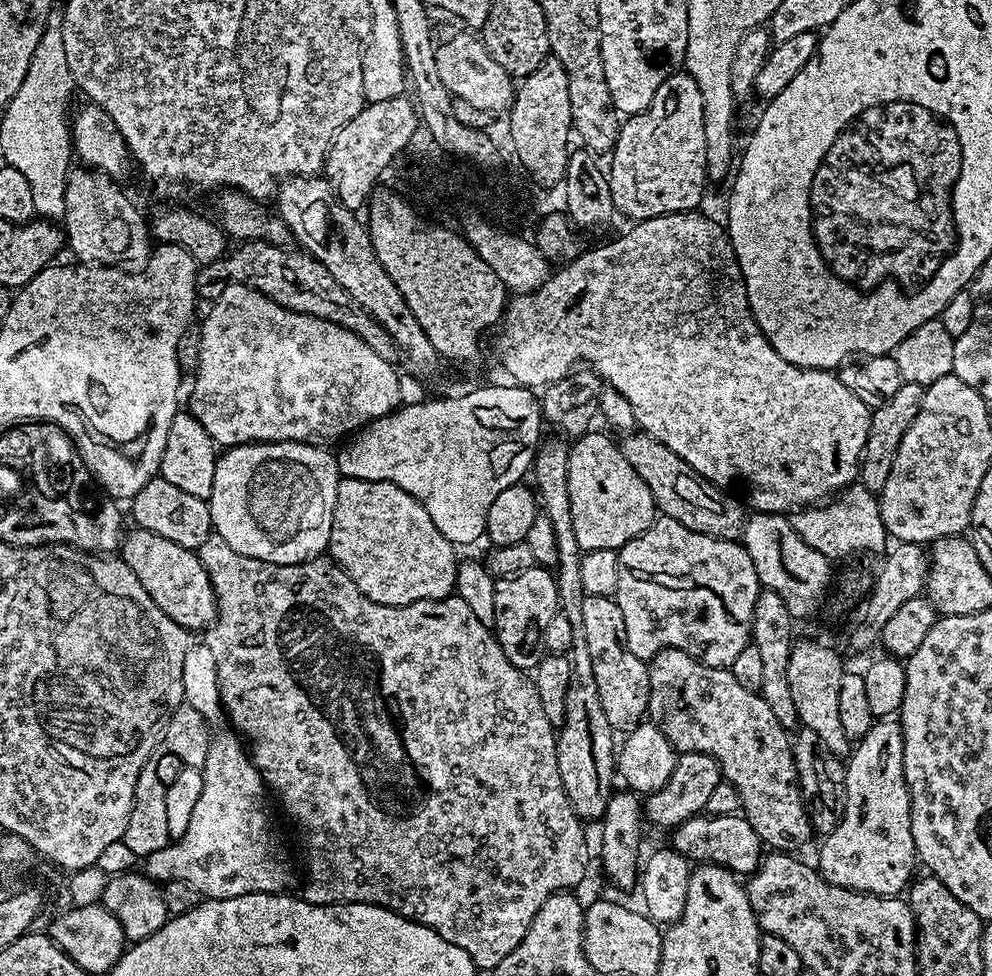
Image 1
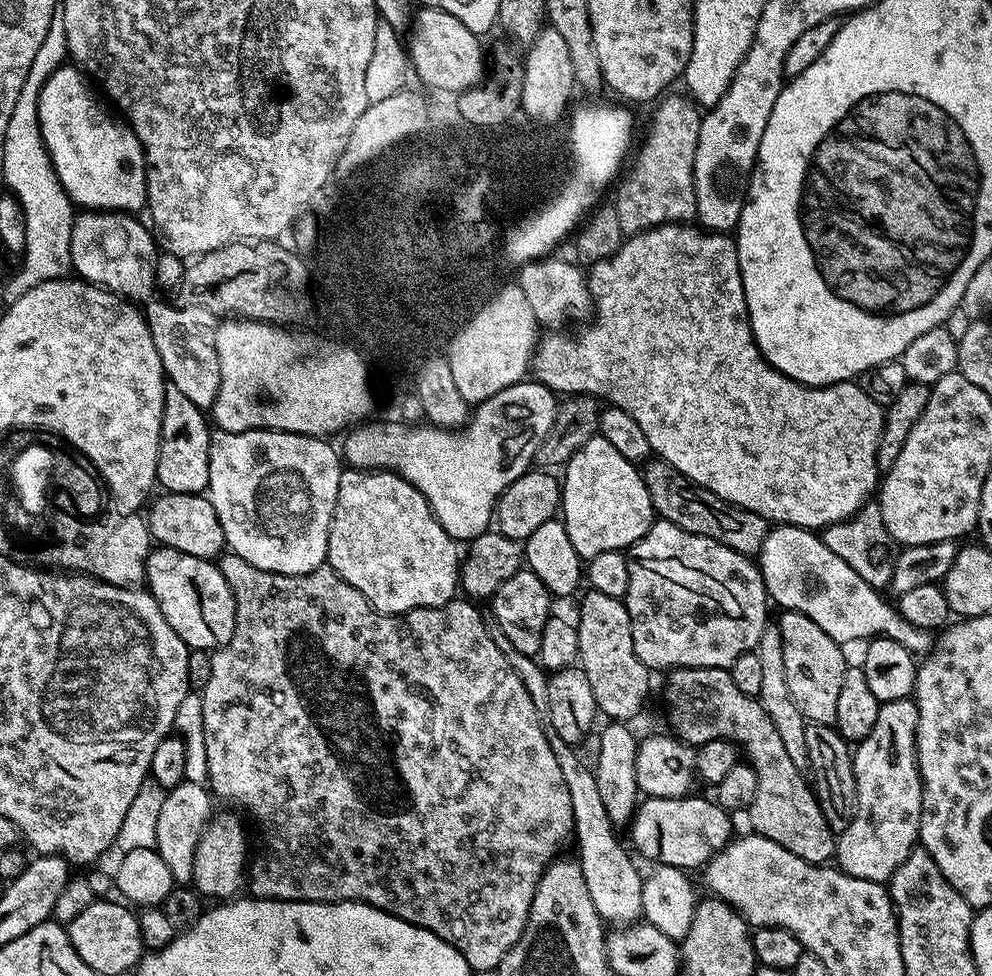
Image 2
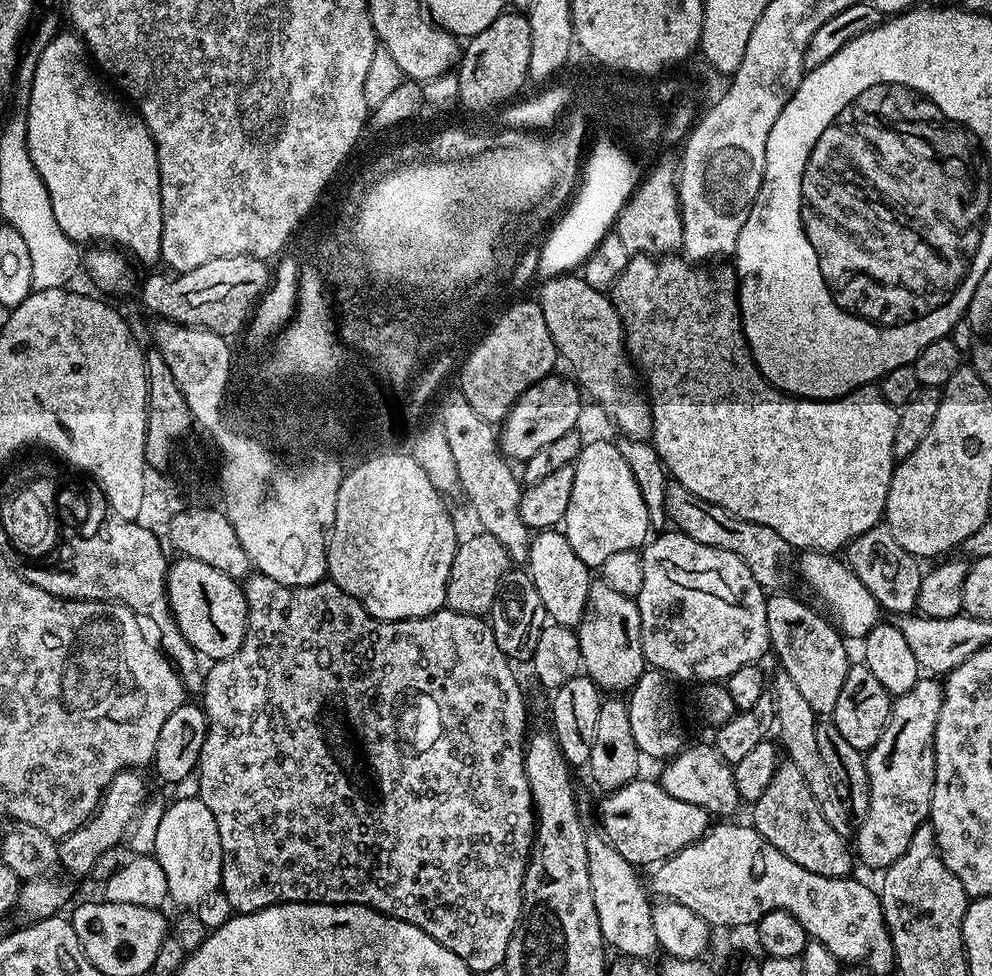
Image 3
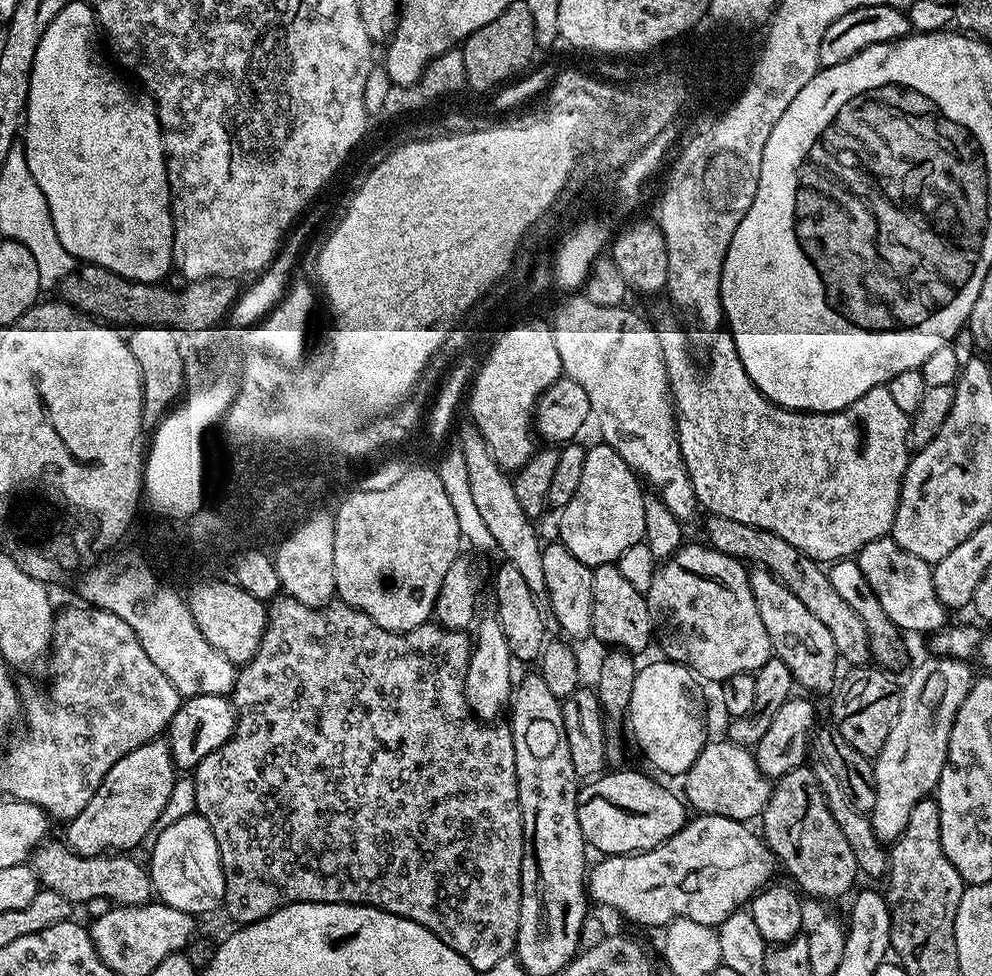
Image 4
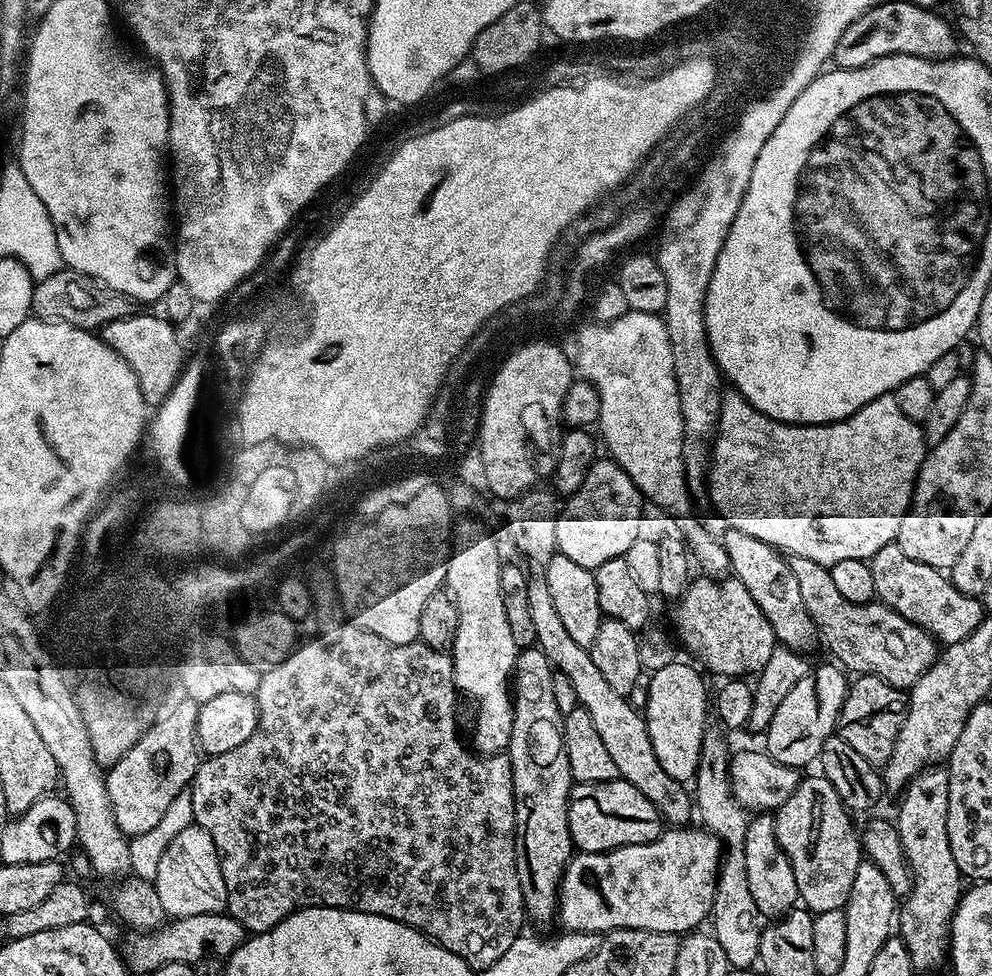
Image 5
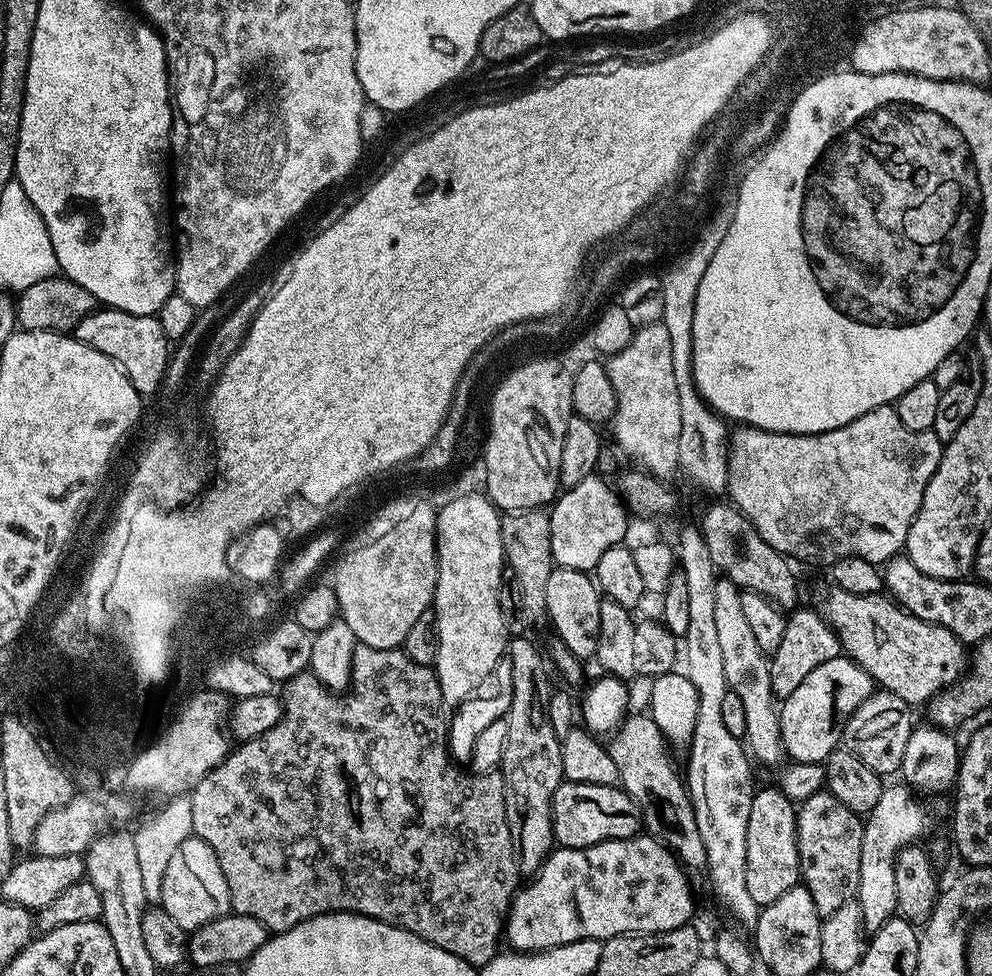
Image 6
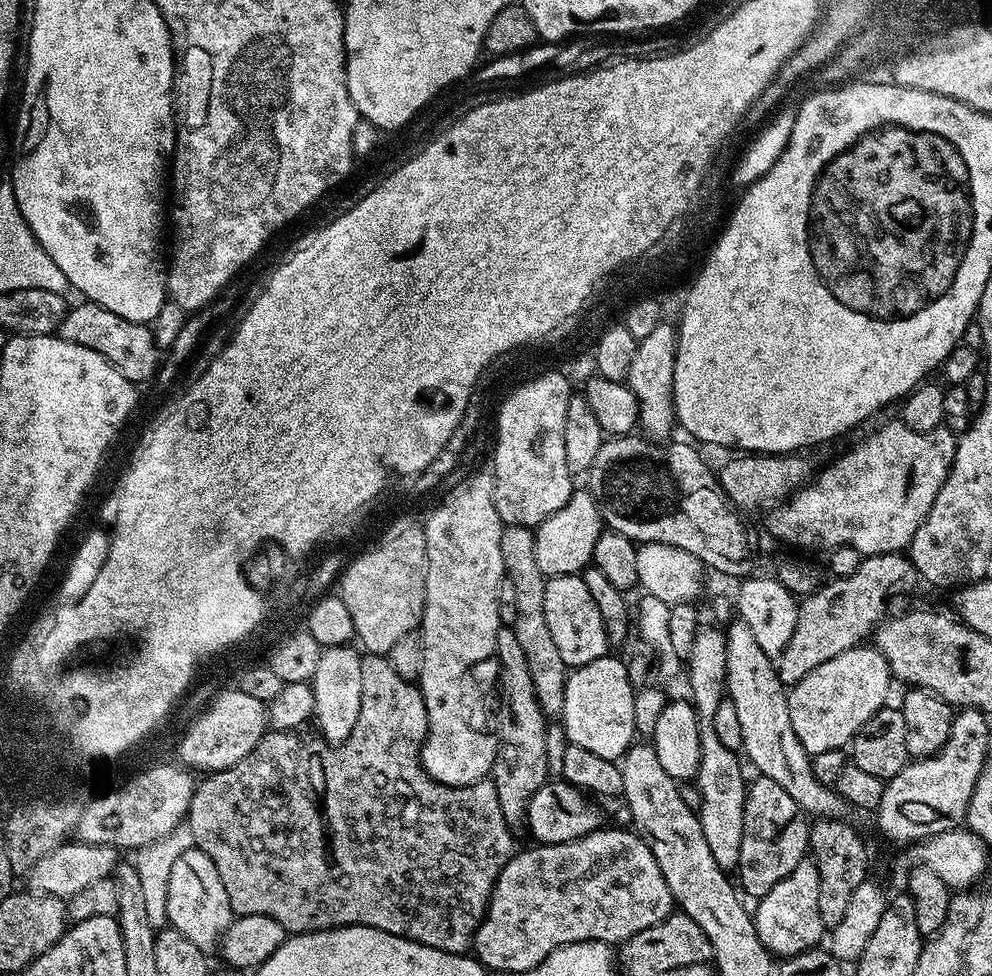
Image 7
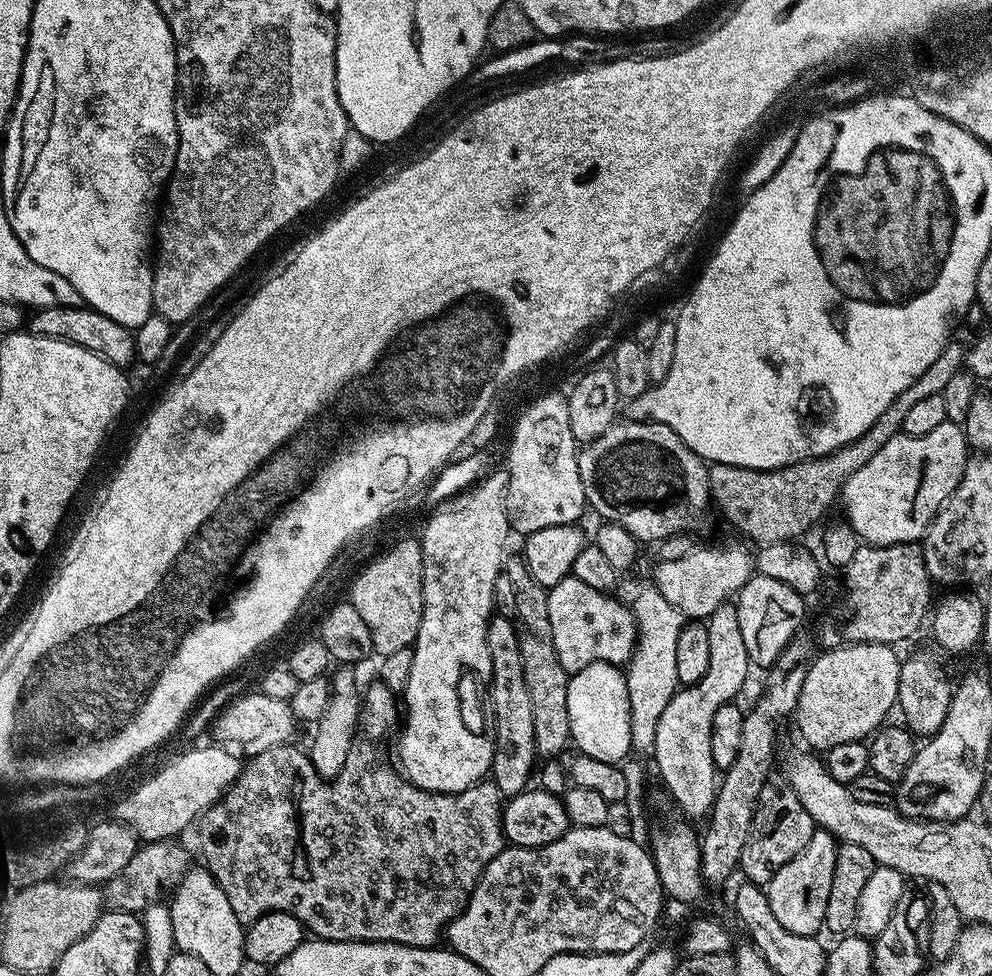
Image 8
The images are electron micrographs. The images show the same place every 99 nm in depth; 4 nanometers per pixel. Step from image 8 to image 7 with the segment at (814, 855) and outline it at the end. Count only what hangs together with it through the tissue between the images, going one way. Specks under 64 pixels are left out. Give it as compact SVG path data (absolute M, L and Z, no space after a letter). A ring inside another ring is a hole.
M810 858L804 859L774 890L770 890L766 895L759 897L757 908L754 908L754 919L758 938L768 948L769 953L776 958L785 958L798 955L800 952L809 951L817 947L825 939L826 929L822 922L822 914L818 914L818 866Z

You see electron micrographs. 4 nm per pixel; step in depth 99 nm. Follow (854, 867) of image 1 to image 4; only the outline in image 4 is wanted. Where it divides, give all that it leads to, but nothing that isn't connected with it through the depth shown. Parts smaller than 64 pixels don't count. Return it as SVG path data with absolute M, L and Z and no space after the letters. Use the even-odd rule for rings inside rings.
M932 656L927 659L909 674L908 681L903 681L898 718L894 718L894 726L890 726L890 735L882 745L882 750L875 756L872 765L876 797L870 819L874 826L874 834L878 834L878 838L885 846L895 842L902 834L902 830L906 830L906 822L910 822L910 814L914 814L914 806L929 799L935 793L942 778L942 766L946 766L948 761L950 730L954 726L958 706L966 702L966 694L970 694L972 689L974 673L967 659L951 656Z

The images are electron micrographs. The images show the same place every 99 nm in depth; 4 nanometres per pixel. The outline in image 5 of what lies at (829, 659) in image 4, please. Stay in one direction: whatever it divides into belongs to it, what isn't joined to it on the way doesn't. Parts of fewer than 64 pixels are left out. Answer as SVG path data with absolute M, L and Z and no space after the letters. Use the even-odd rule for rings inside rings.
M728 530L728 533L723 533L722 539L732 563L731 575L740 580L746 590L750 590L750 598L754 598L758 610L762 610L770 622L777 641L783 647L793 648L801 654L811 653L811 648L818 644L818 633L806 610L806 602L802 602L798 578L794 578L794 570L790 570L787 559L766 542L750 538L750 534Z

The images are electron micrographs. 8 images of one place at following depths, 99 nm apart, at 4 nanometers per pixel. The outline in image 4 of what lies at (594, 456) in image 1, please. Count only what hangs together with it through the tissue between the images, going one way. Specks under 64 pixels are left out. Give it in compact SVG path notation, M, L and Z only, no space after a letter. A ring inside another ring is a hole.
M596 442L593 448L589 447L586 451L586 466L582 466L582 479L578 481L578 490L574 490L574 498L570 498L570 502L565 508L559 509L558 516L560 516L560 536L558 536L559 543L566 546L566 550L570 550L570 554L574 554L574 558L578 558L578 562L587 564L589 568L593 569L600 564L615 564L619 560L620 555L626 550L630 550L630 546L641 543L644 538L644 498L646 492L642 487L641 481L638 479L637 473L633 472L632 468L625 462L619 454L610 447L609 444L603 442Z

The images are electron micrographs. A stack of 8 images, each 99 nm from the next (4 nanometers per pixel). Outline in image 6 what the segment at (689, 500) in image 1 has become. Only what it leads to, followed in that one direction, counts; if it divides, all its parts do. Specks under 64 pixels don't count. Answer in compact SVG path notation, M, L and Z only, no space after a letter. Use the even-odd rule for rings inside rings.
M835 586L827 587L821 590L820 597L814 601L816 611L836 632L843 655L858 666L862 666L862 670L866 670L866 674L870 674L873 682L883 691L902 698L902 702L907 704L924 706L943 688L955 684L961 676L965 675L970 664L970 656L966 651L966 645L957 636L950 634L950 630L908 615L887 595L859 596Z

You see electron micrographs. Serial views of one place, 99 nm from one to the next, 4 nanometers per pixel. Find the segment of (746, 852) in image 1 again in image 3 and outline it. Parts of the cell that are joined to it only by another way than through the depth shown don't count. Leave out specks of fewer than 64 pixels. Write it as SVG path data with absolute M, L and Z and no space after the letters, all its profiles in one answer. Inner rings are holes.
M634 779L603 797L600 824L604 827L602 835L605 840L632 865L655 866L695 840L701 840L710 827L710 814L702 810L702 806L666 794L655 779L644 779Z

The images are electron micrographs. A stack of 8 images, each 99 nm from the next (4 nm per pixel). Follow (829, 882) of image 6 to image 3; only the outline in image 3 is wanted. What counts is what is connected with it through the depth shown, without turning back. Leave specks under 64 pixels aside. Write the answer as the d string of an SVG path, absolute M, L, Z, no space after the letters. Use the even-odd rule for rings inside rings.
M781 762L776 767L774 778L770 778L770 786L766 786L766 794L751 805L752 820L757 832L770 846L782 850L790 862L798 862L802 870L810 870L822 876L848 876L851 873L854 852L849 841L840 836L830 822L822 814L818 802L814 802L814 794L810 794L810 786L806 786L806 778L802 778L798 766Z

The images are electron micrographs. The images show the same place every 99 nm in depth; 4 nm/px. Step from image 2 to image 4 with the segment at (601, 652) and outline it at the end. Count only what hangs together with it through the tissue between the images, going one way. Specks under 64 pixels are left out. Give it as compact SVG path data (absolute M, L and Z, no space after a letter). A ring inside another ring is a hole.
M615 564L592 569L592 636L613 649L637 654L654 640L654 629L645 593L634 590Z

